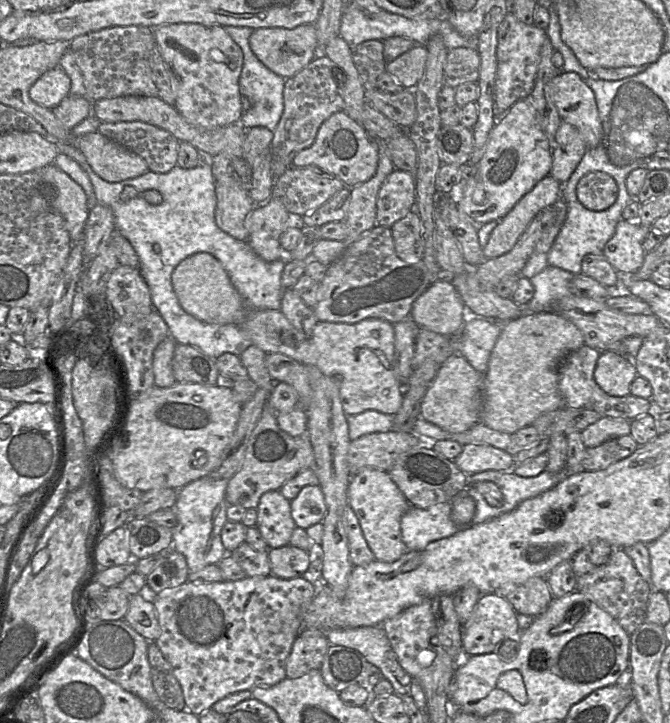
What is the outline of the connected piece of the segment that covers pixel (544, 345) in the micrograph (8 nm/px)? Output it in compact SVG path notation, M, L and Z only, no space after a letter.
M554 311L529 313L504 323L483 376L480 422L513 434L531 425L540 414L564 407L558 388L559 368L568 354L583 345L577 326Z

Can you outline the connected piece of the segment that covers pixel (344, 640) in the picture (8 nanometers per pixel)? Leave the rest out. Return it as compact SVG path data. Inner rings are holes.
M382 625L331 629L326 631L326 636L331 645L354 649L370 664L379 668L383 678L392 684L395 694L399 696L409 694L409 686L400 684L385 663L385 655L391 646Z

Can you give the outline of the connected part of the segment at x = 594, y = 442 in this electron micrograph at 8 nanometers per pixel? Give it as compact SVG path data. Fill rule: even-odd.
M601 417L581 432L586 448L593 448L602 443L630 434L630 422L624 418Z

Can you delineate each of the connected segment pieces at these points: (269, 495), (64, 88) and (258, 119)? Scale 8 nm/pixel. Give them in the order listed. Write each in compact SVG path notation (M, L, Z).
M268 491L260 498L256 508L256 527L270 549L288 545L297 527L291 515L290 502L280 491Z
M57 66L46 71L30 88L32 101L52 109L70 94L71 80L65 71Z
M226 26L223 28L241 48L243 53L243 67L239 78L239 89L245 112L237 123L245 130L253 127L263 127L274 132L283 113L285 79L267 69L251 51L249 47L249 38L253 29L235 26Z

